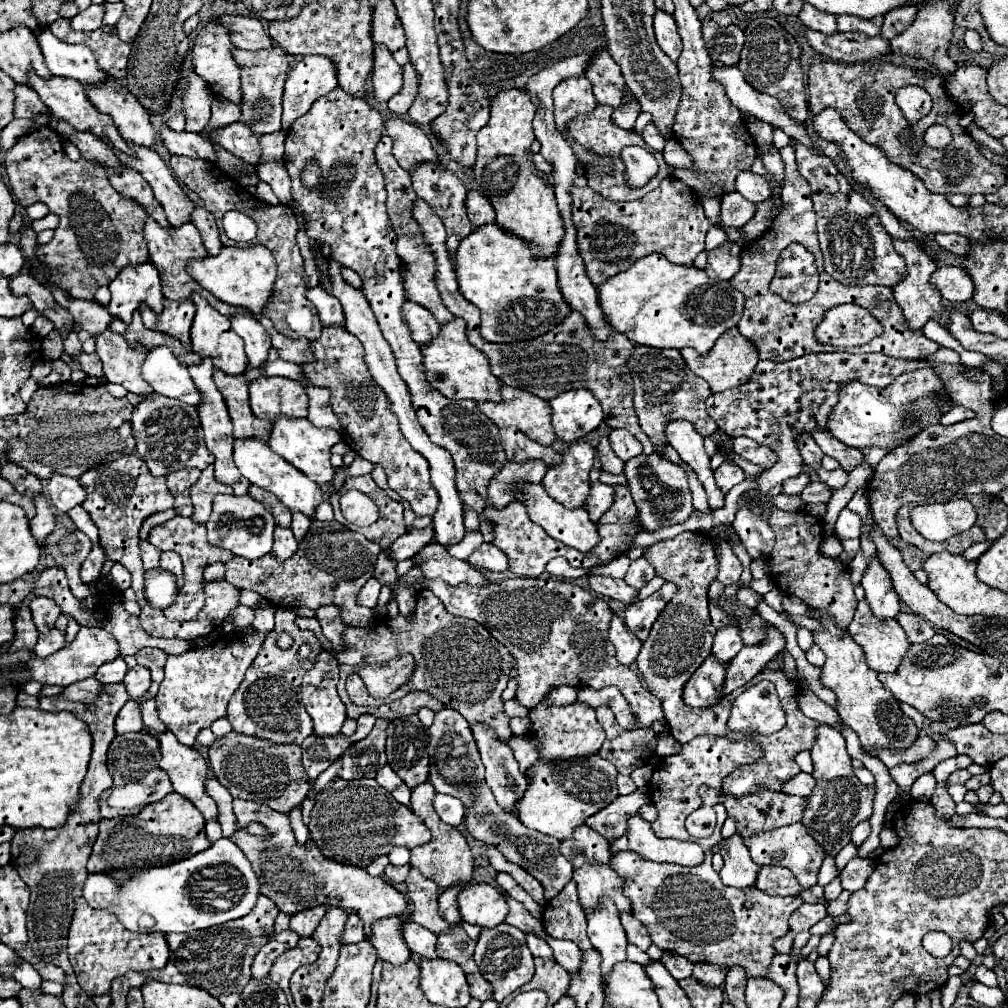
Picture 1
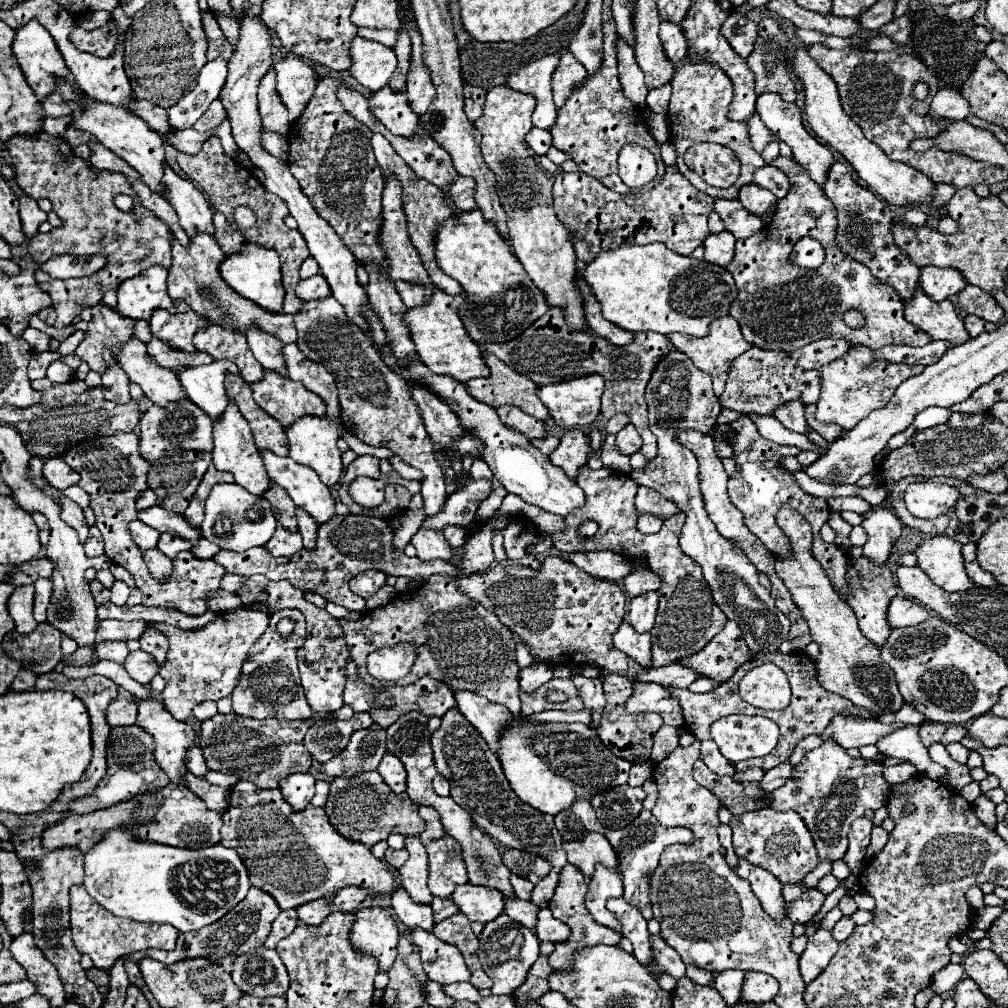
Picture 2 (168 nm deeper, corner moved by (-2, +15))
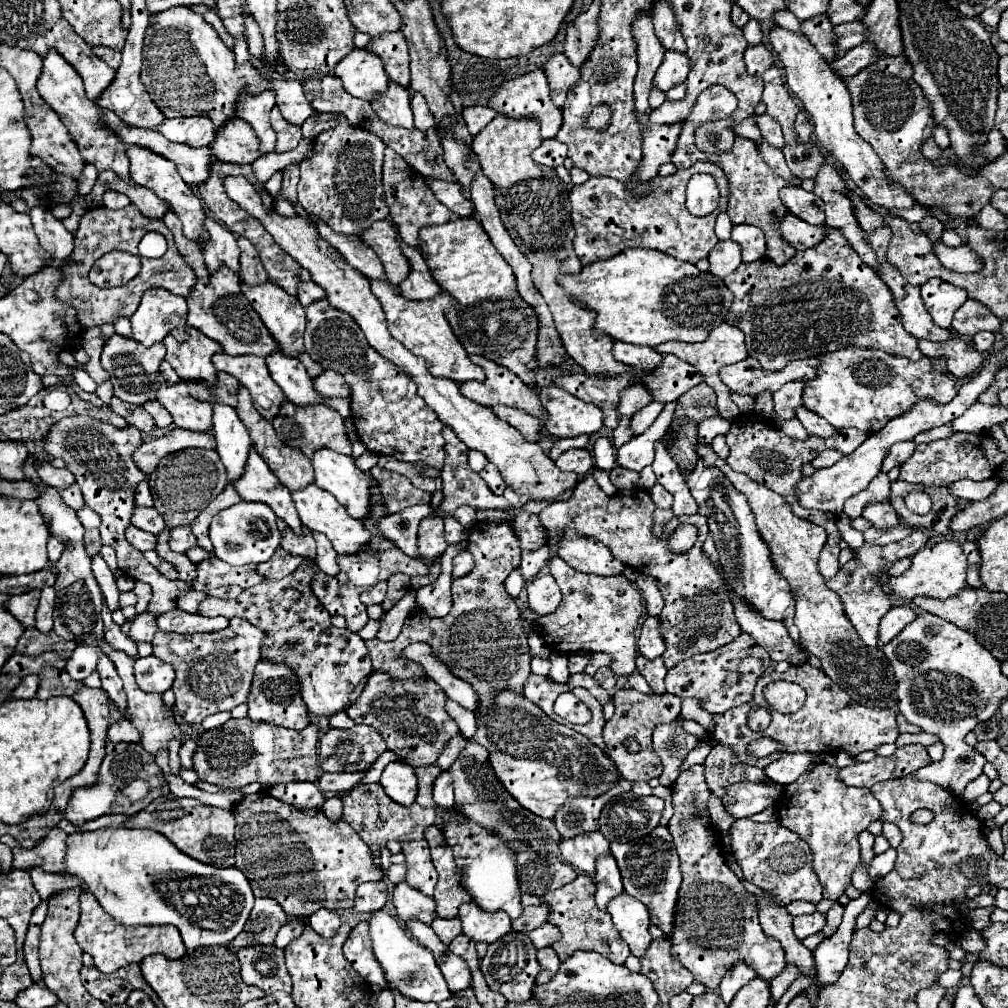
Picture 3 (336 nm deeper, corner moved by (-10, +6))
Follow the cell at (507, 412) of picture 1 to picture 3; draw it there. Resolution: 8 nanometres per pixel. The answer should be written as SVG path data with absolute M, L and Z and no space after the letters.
M470 355L472 363L480 365L486 373L486 379L480 381L466 381L460 383L460 393L476 403L482 403L484 407L494 407L494 405L508 405L508 407L518 407L526 411L528 415L544 421L546 411L540 405L538 393L524 385L512 371L506 367L500 367L498 363Z

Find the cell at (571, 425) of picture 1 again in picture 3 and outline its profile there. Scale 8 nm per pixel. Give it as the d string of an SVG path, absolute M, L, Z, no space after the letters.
M542 387L540 403L548 411L544 429L554 437L578 437L594 435L602 429L602 411L592 403L584 403L578 397L558 387Z

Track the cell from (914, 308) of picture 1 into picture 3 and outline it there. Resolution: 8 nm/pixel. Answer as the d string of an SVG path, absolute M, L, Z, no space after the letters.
M954 335L946 343L932 343L932 341L922 339L918 341L918 349L928 359L946 357L948 373L960 381L974 375L982 367L982 361L984 361L984 355L978 353L974 347L970 347L970 343L962 341L958 335Z

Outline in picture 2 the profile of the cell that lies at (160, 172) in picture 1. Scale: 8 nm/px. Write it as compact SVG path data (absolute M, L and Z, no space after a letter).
M164 164L164 198L174 206L180 226L188 236L196 232L214 232L212 226L212 208L204 194L186 178L178 176L170 164Z

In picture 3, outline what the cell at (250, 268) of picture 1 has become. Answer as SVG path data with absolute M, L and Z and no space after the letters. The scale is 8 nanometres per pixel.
M272 281L256 285L256 287L242 285L242 293L252 303L254 311L260 315L260 319L264 321L264 325L268 327L270 335L278 343L278 351L280 353L290 355L290 357L298 357L300 353L304 353L304 341L302 341L302 333L304 333L304 325L306 325L304 307L300 305L300 301L294 295L288 295L286 291L282 291Z

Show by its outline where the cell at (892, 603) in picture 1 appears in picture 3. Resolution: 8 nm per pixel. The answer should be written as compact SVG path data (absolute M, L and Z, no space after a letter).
M870 501L866 505L862 517L872 521L872 525L880 527L880 529L898 525L898 515L894 513L894 507L888 501Z

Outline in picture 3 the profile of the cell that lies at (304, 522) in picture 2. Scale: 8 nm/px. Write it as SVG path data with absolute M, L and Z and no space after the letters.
M312 533L312 537L316 539L318 545L318 555L316 555L316 565L330 577L338 575L338 563L336 563L336 553L334 547L330 545L330 541L326 541L326 537L322 537L322 533Z

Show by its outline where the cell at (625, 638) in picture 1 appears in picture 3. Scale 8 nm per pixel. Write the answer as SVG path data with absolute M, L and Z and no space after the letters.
M642 655L636 657L636 667L640 671L640 675L648 681L650 689L654 695L664 695L666 687L664 687L664 675L666 675L666 665L662 659L654 659L654 661L646 661Z

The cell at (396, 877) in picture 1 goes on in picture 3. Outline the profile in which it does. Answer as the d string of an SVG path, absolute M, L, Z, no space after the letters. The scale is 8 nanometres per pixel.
M402 853L392 855L392 863L390 863L390 867L384 871L384 875L386 875L386 879L388 879L392 885L396 885L398 881L402 881L402 879L406 877L406 859L404 859Z

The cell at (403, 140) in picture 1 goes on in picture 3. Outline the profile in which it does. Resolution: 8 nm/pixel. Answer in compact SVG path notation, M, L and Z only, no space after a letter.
M390 81L386 93L382 93L382 97L376 97L374 101L370 101L370 105L384 123L414 129L410 97L412 95L410 95L408 89L404 89L398 83Z

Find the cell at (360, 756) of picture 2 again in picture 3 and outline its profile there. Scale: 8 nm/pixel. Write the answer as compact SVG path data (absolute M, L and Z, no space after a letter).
M366 771L362 773L324 773L318 779L318 787L322 793L338 793L338 791L354 787L364 775Z

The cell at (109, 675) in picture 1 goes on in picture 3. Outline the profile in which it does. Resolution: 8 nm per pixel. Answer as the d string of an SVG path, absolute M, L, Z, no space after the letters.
M104 603L104 607L102 607L102 621L104 621L104 639L110 643L110 647L114 647L114 649L120 649L120 651L128 653L130 657L138 657L136 643L134 643L134 641L130 641L130 637L126 637L126 635L120 631L120 625L116 625L116 623L112 621L112 615L110 615L110 609L106 607L106 603Z

